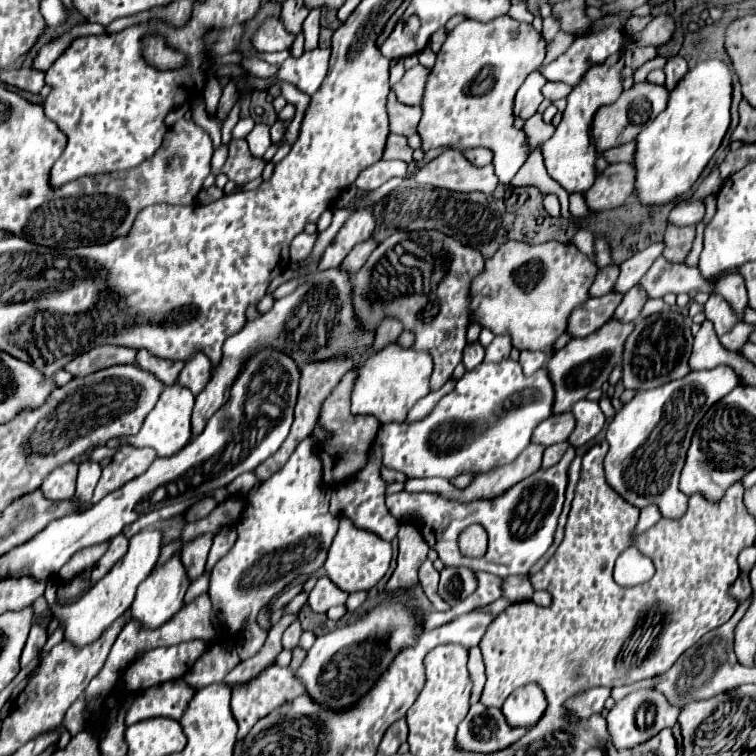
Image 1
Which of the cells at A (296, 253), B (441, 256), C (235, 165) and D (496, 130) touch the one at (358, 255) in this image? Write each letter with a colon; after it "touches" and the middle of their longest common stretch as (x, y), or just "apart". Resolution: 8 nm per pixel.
A: apart
B: touches (367, 259)
C: apart
D: apart

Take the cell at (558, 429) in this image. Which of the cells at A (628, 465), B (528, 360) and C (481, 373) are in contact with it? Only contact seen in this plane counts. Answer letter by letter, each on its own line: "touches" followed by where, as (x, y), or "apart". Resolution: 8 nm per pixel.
A: apart
B: apart
C: touches (536, 426)

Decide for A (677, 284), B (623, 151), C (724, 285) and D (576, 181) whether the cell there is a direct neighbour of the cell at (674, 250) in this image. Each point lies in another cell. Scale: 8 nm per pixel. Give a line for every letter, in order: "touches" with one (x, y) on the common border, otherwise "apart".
A: touches (671, 261)
B: apart
C: apart
D: apart

